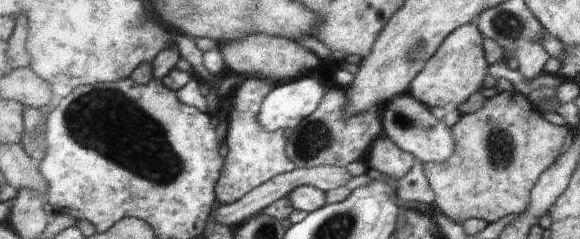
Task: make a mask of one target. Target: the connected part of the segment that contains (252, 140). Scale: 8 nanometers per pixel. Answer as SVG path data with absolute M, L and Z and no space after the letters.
M260 77L246 78L238 87L233 101L233 110L229 114L226 131L226 163L217 183L217 199L220 204L231 204L244 198L249 191L256 189L261 182L292 171L294 163L286 155L287 131L266 131L258 121L262 100L275 84Z

